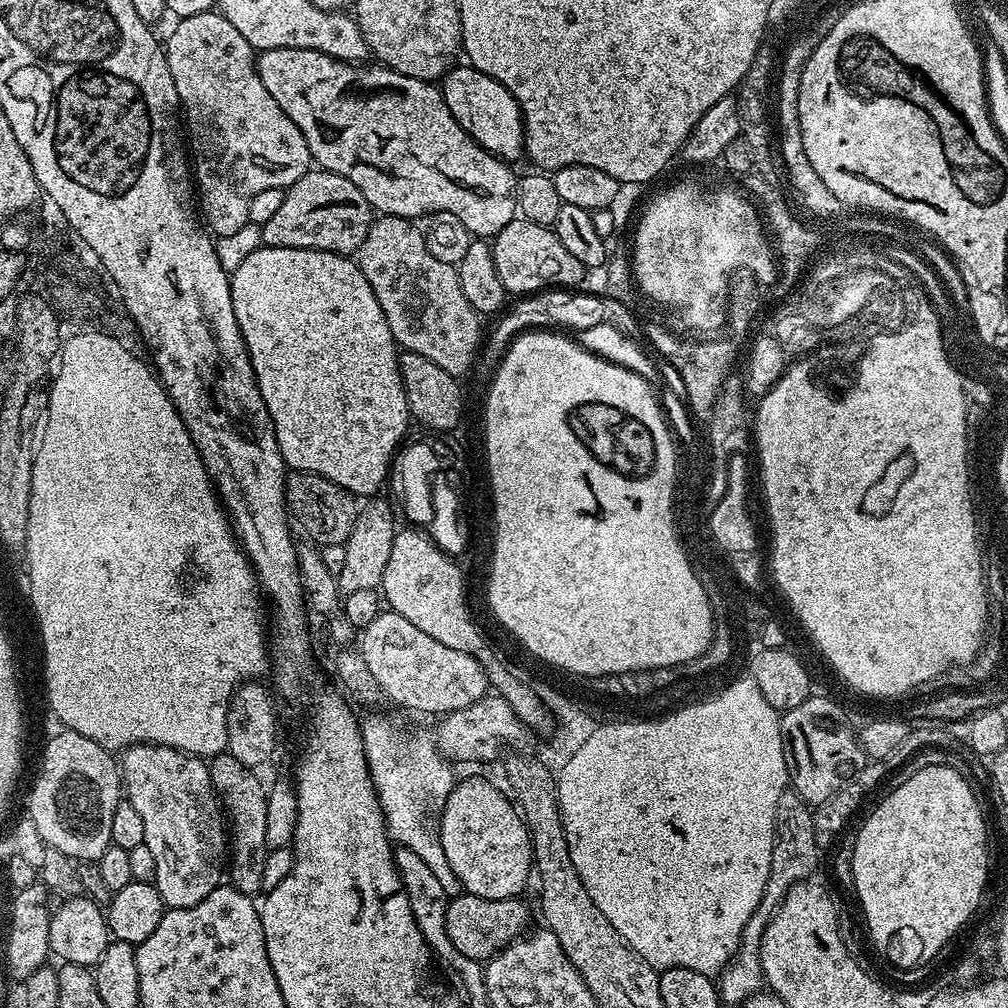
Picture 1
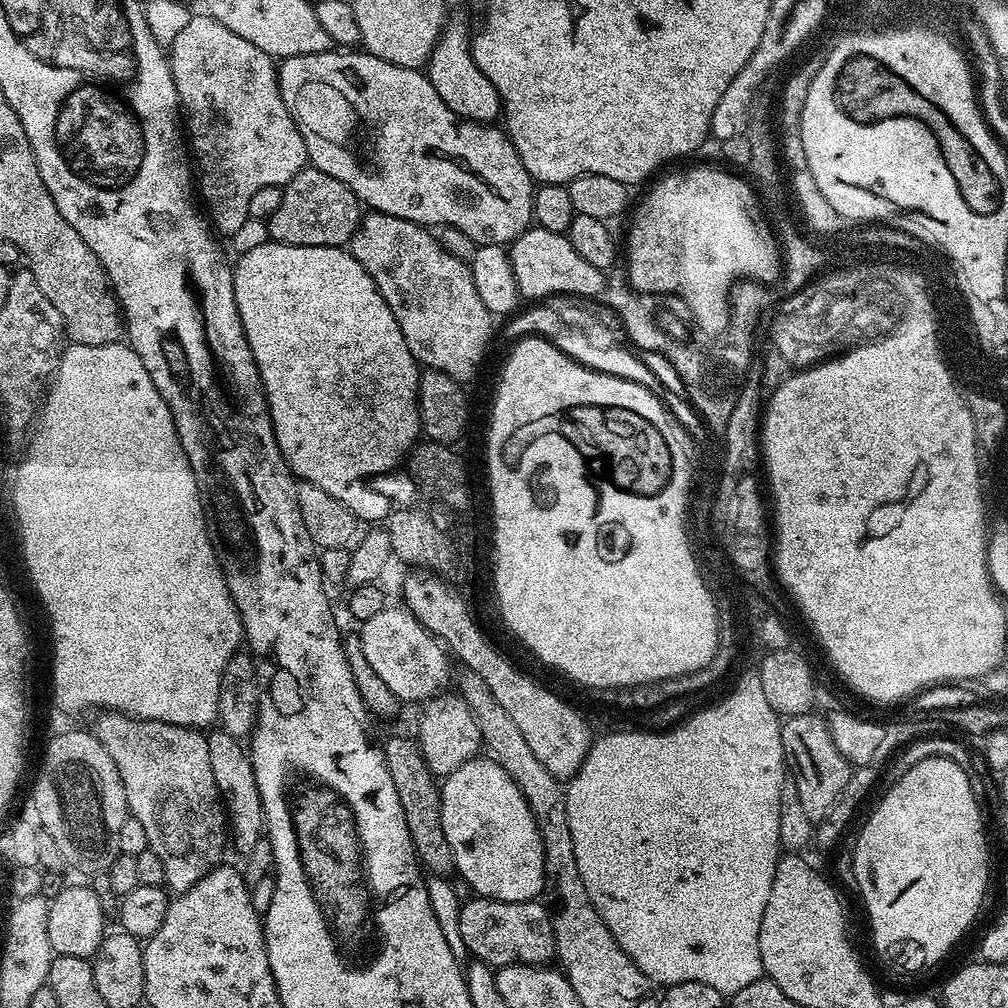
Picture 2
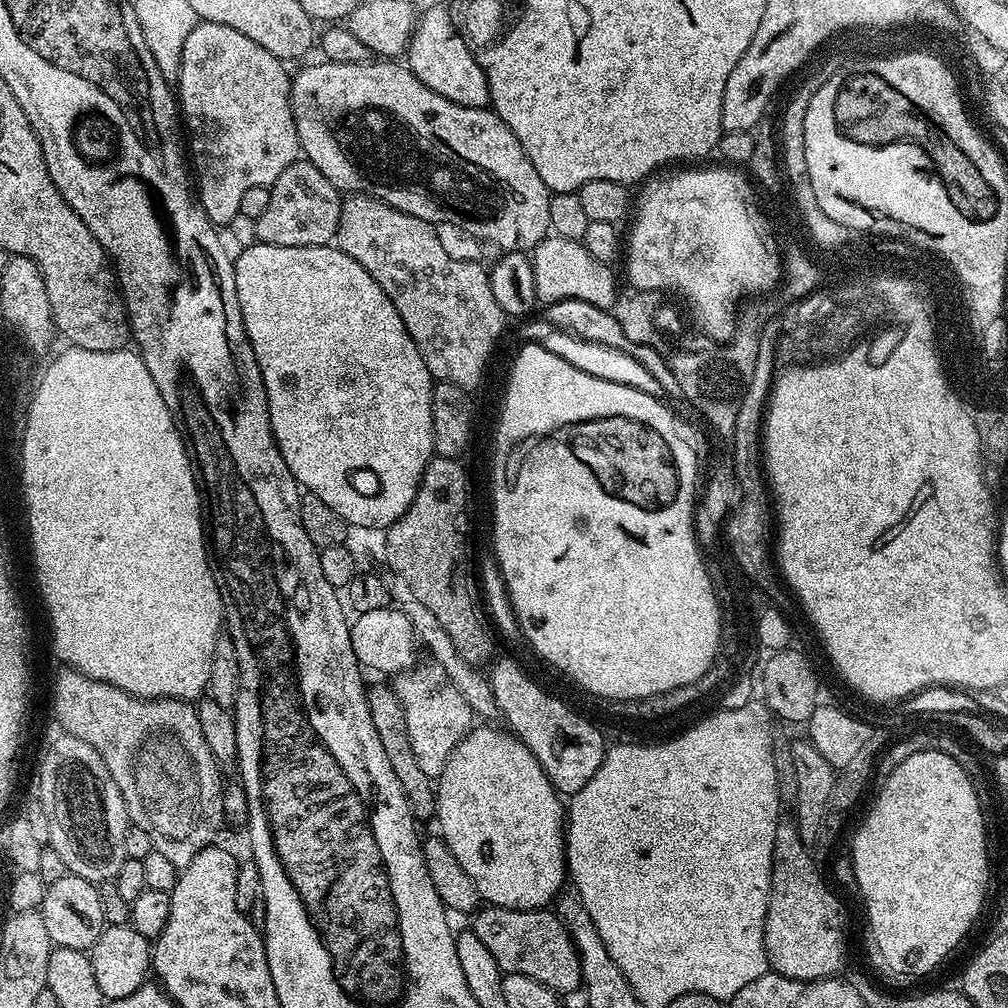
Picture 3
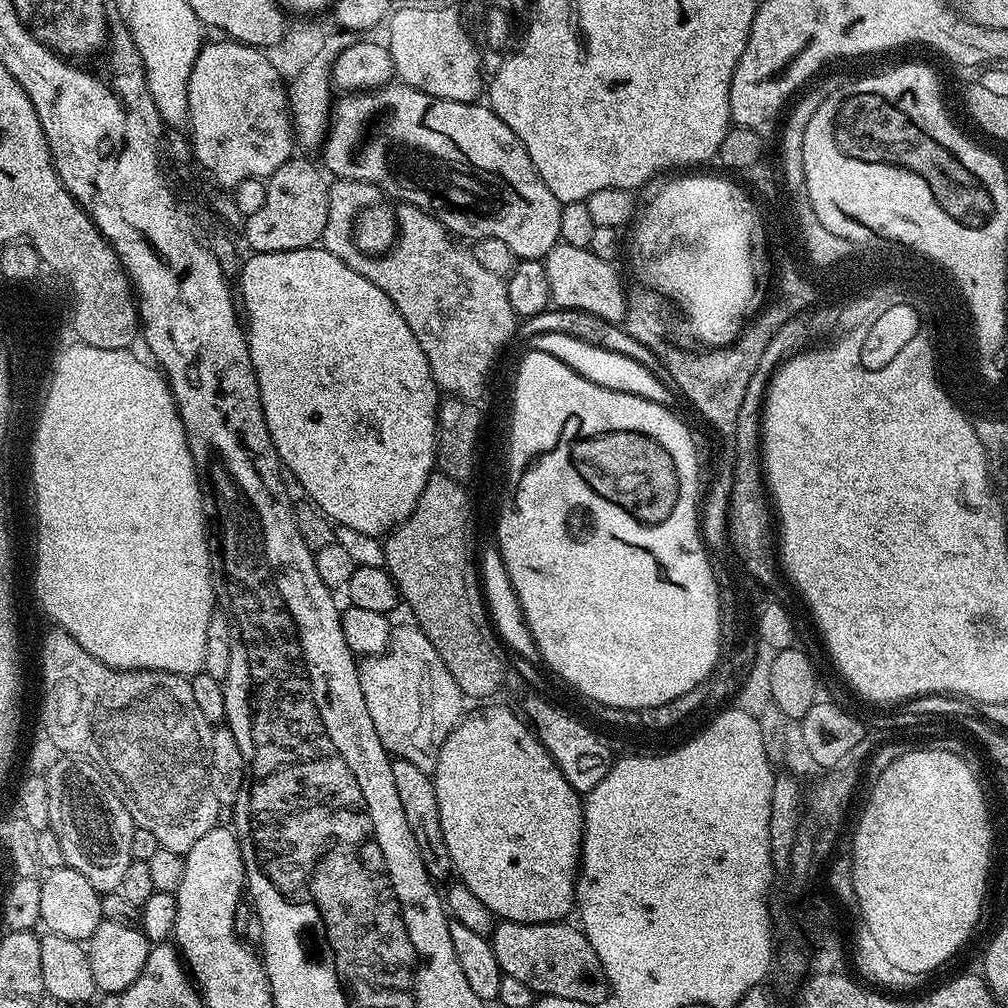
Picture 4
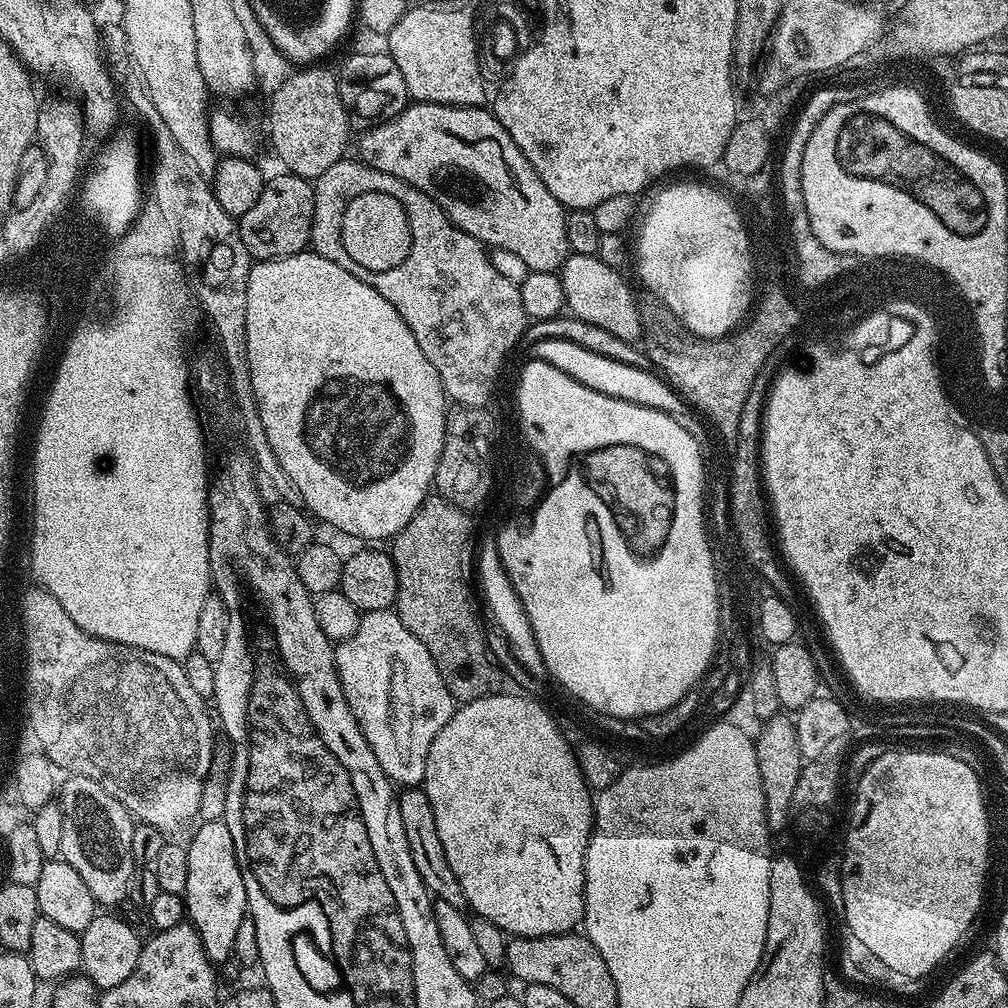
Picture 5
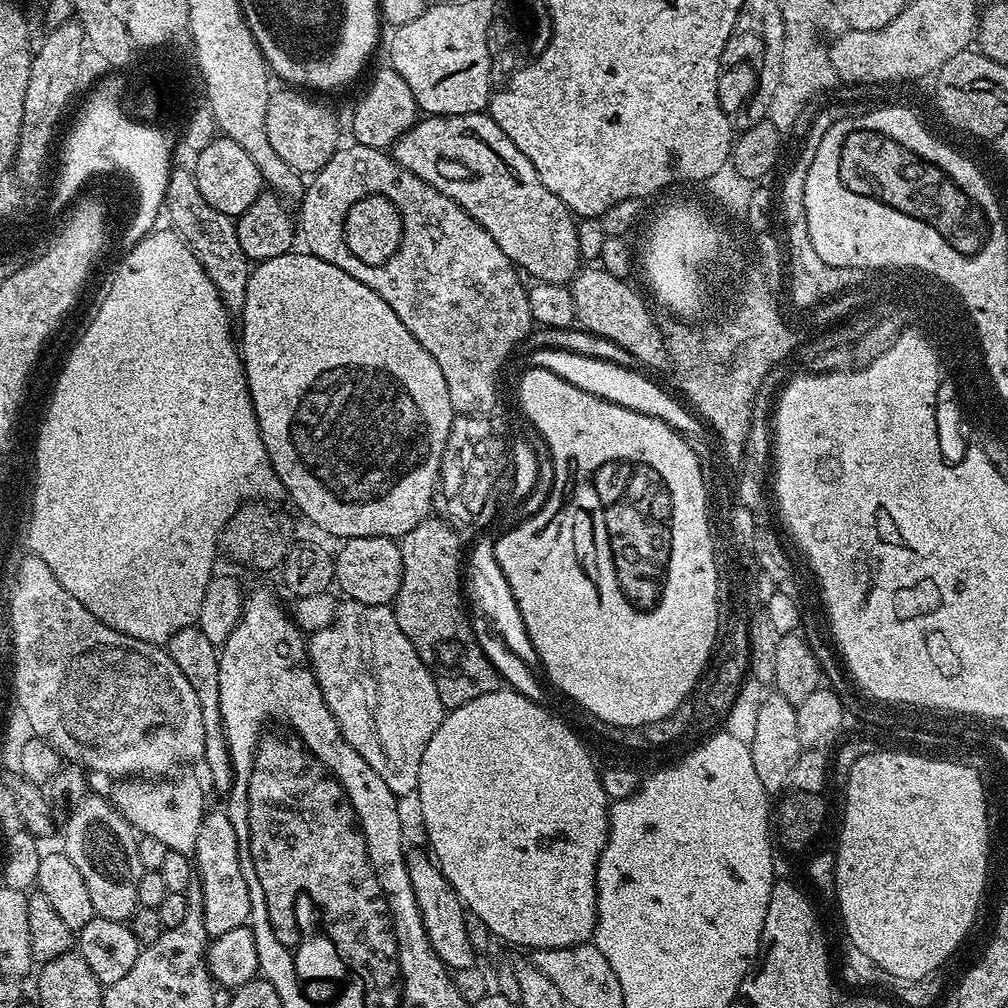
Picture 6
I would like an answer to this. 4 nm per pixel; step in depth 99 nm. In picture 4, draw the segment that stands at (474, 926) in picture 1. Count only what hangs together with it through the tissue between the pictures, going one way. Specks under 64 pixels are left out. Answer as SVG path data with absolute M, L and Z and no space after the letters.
M500 920L490 935L494 958L498 958L503 975L518 978L518 982L530 986L534 994L570 998L570 1002L582 1002L585 1006L600 1004L610 996L604 967L583 931L575 923L568 923L527 924Z

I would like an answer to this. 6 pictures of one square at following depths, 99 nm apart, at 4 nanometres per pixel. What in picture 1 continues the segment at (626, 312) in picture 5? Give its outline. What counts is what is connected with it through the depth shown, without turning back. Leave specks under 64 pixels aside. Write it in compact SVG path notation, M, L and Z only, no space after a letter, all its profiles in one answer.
M523 218L511 220L491 241L494 254L494 270L502 278L505 293L520 298L525 294L537 294L547 289L575 289L584 280L586 269L556 236L552 228L538 226Z

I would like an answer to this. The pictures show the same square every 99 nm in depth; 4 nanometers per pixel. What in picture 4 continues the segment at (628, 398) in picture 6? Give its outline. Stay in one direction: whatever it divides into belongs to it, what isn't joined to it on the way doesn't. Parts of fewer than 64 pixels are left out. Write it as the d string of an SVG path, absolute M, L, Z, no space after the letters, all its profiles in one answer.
M538 334L530 341L530 348L534 352L550 354L550 358L558 358L558 362L574 370L574 374L586 378L586 382L594 382L594 386L614 390L617 393L632 394L648 402L660 402L666 405L673 403L673 392L666 390L666 386L662 386L662 382L658 382L654 374L650 374L640 364L625 358L622 354L613 354L613 352L589 346L587 342L570 338L567 334Z

